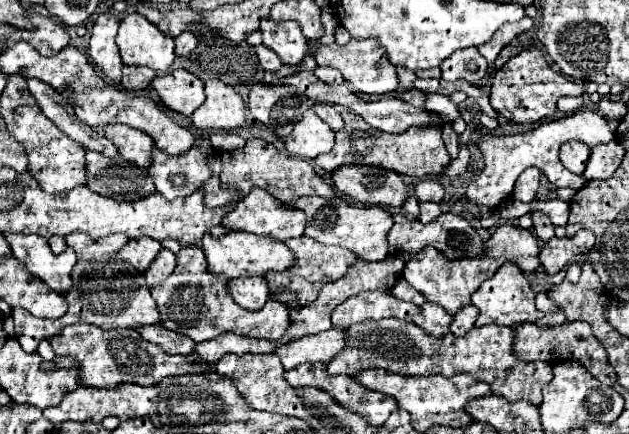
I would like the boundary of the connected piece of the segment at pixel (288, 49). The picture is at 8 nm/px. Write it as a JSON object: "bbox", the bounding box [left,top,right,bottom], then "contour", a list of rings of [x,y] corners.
{"bbox":[260,18,306,64],"contour":[[[270,18],[260,20],[262,44],[274,50],[284,64],[300,64],[306,54],[306,38],[296,22],[272,22]]]}

